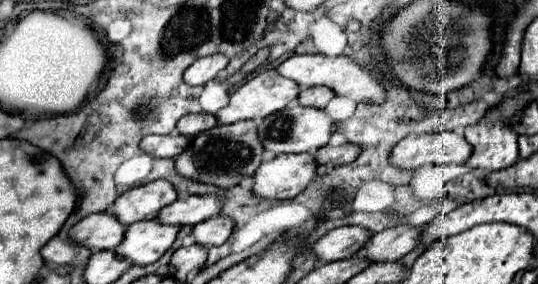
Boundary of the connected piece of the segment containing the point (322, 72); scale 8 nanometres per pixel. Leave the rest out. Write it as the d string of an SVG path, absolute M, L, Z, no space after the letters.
M292 55L286 61L282 61L276 71L282 77L288 77L292 81L296 81L302 89L308 87L316 87L316 85L324 85L330 87L336 95L344 95L354 99L356 103L384 103L386 99L386 91L380 83L376 83L376 79L364 69L360 67L354 59L350 57L326 57L326 55Z

